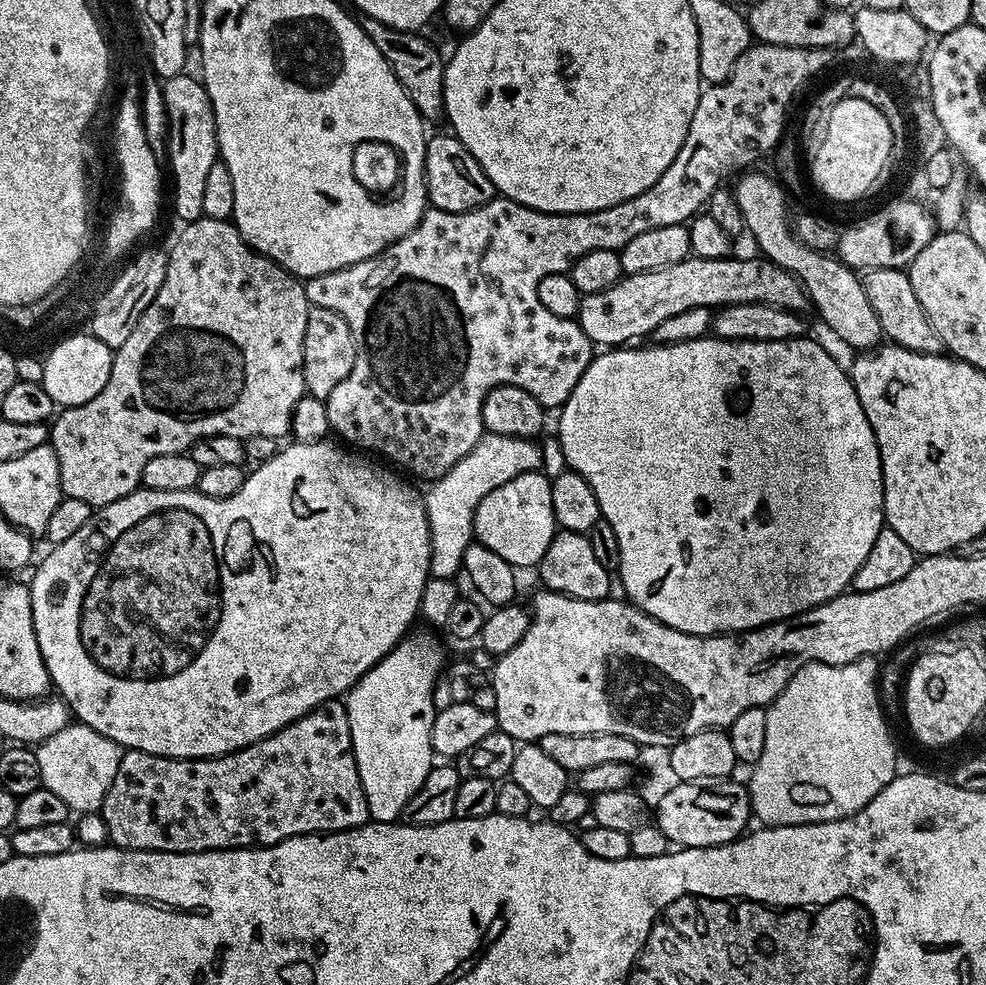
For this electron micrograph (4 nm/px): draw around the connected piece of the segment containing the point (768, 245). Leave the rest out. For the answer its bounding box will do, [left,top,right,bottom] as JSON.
[734,171,885,353]

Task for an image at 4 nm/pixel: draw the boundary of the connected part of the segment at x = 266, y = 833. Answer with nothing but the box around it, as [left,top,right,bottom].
[98,699,370,852]

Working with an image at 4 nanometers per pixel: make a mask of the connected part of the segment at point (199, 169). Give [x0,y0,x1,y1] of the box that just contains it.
[163,74,218,222]

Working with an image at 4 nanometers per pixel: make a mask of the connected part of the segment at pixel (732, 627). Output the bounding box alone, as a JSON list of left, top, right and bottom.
[559,334,886,636]

